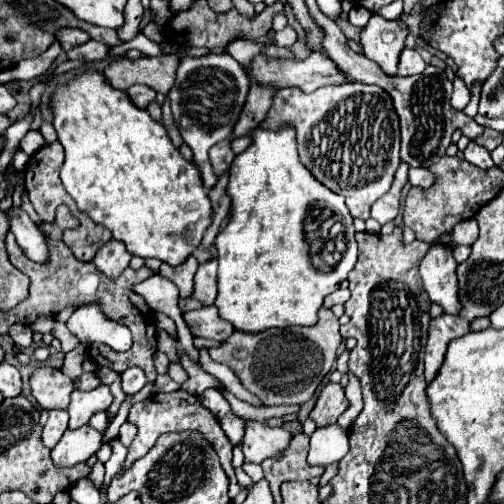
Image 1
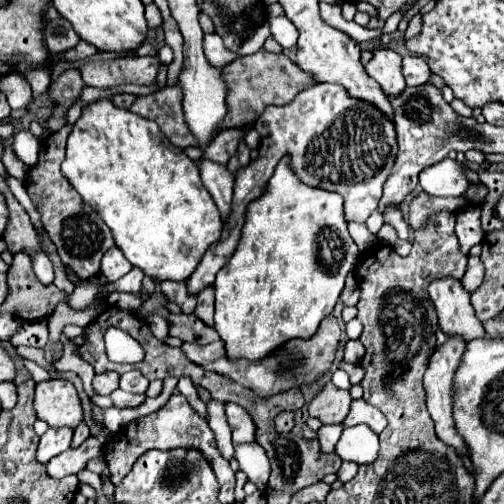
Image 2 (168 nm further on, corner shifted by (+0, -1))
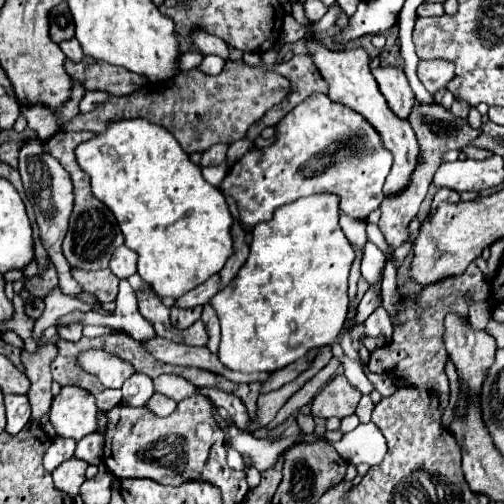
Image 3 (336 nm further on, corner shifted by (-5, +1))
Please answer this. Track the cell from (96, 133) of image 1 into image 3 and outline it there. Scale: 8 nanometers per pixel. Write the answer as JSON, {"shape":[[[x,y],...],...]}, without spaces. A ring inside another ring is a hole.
{"shape":[[[142,118],[112,122],[104,134],[96,134],[96,138],[82,142],[76,148],[76,158],[80,168],[92,178],[94,196],[114,212],[124,234],[124,244],[138,254],[138,274],[152,286],[156,296],[180,298],[218,274],[234,254],[234,218],[226,198],[216,186],[202,178],[200,166],[190,162],[188,154],[166,128]]]}

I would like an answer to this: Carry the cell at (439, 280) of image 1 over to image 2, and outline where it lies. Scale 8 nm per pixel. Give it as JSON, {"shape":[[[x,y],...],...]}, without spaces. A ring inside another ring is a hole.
{"shape":[[[443,276],[429,284],[429,296],[437,308],[439,326],[447,336],[465,336],[465,340],[483,338],[485,330],[481,320],[477,320],[475,310],[469,302],[469,292],[465,292],[461,280]]]}

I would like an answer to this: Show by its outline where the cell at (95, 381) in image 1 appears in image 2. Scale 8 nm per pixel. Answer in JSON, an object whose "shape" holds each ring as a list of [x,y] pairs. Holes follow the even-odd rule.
{"shape":[[[103,372],[93,378],[93,390],[99,396],[107,396],[119,386],[119,374],[117,372]]]}

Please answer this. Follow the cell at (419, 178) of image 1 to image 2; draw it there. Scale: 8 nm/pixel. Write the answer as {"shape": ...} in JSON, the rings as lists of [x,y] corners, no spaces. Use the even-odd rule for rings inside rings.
{"shape":[[[445,158],[419,174],[419,186],[431,196],[461,196],[467,184],[469,180],[451,158]]]}

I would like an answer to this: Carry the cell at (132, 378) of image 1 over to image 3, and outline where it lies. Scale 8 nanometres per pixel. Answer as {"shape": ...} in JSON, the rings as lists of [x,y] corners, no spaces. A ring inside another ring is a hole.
{"shape":[[[132,374],[124,386],[122,386],[124,398],[122,404],[132,406],[132,408],[146,408],[148,400],[154,394],[154,386],[152,386],[152,378],[146,374]]]}

